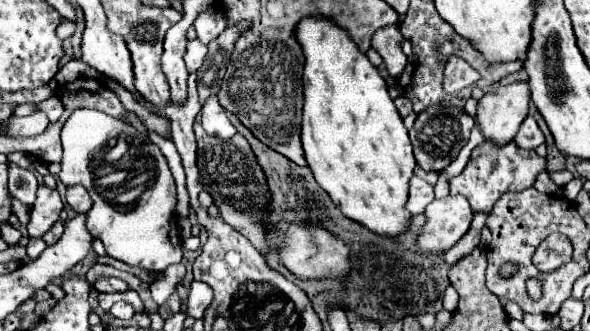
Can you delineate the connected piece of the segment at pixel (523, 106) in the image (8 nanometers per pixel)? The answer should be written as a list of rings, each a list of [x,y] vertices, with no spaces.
[[[526,82],[496,86],[478,100],[476,124],[486,140],[504,146],[514,140],[520,124],[528,116],[530,92]]]

